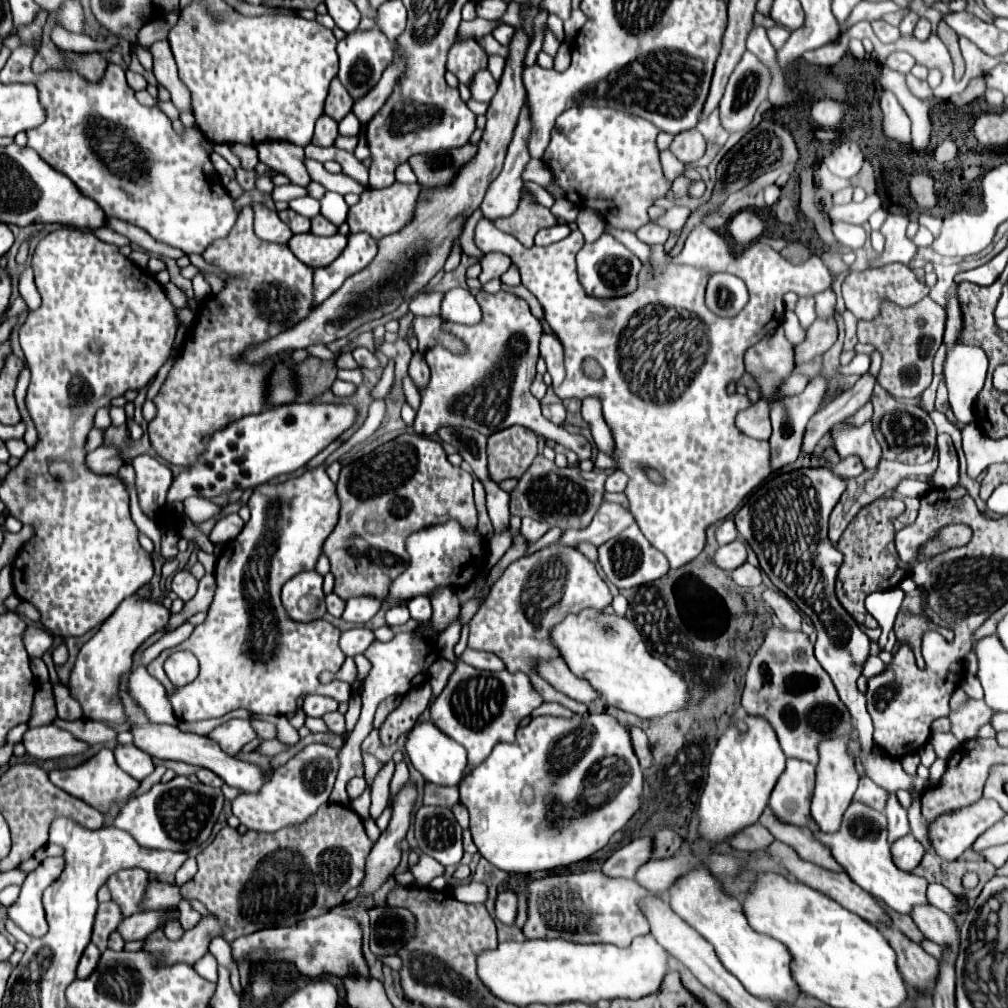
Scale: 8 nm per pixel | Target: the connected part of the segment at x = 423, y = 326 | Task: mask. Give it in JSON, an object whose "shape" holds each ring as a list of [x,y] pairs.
{"shape":[[[416,316],[412,322],[412,332],[420,342],[420,352],[426,352],[436,344],[448,346],[448,350],[452,352],[464,352],[464,344],[456,336],[442,330],[442,318],[438,316],[432,316],[432,318]]]}

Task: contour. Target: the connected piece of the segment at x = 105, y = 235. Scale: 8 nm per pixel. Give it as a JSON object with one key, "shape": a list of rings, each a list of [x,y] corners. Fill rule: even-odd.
{"shape":[[[94,228],[92,230],[94,234],[96,234],[96,238],[100,238],[100,240],[104,240],[104,242],[108,242],[108,244],[116,244],[116,246],[126,246],[126,244],[130,244],[130,240],[126,238],[126,236],[122,236],[122,234],[118,234],[118,232],[114,232],[114,230],[110,230],[110,228]]]}

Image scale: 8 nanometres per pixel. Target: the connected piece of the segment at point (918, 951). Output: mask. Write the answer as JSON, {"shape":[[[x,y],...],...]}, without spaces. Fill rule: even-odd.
{"shape":[[[880,926],[880,932],[896,952],[896,964],[904,982],[918,990],[932,988],[938,978],[938,960],[924,952],[920,944],[912,942],[898,930],[894,932],[890,926]]]}

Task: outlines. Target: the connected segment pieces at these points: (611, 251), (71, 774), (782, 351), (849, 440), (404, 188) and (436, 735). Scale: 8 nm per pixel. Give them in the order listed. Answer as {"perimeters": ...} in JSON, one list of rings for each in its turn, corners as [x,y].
{"perimeters":[[[[602,234],[592,244],[584,244],[584,248],[576,256],[576,264],[578,264],[580,284],[584,286],[584,290],[590,296],[598,296],[598,298],[624,296],[624,294],[634,292],[636,286],[638,286],[636,276],[638,276],[638,272],[642,268],[642,262],[624,244],[620,244],[610,234]]],[[[102,748],[98,754],[94,754],[90,760],[82,762],[80,766],[74,766],[74,768],[66,768],[66,770],[50,770],[50,782],[58,788],[62,788],[64,792],[100,808],[100,812],[108,812],[110,808],[110,802],[114,800],[120,800],[120,804],[126,802],[126,798],[140,786],[132,776],[128,776],[114,760],[114,754],[112,750],[108,748]]],[[[770,332],[770,336],[764,336],[762,342],[758,342],[756,346],[752,346],[746,352],[744,362],[746,362],[746,372],[758,380],[758,384],[762,388],[762,396],[768,398],[776,392],[780,382],[786,380],[790,376],[790,372],[794,370],[794,346],[786,340],[784,332]]],[[[866,422],[864,426],[858,426],[858,428],[838,424],[832,430],[832,436],[834,436],[834,448],[840,454],[840,458],[856,454],[862,460],[864,470],[876,470],[878,468],[882,448],[880,448],[878,440],[874,438],[872,422]]],[[[394,182],[392,186],[380,188],[380,190],[366,190],[360,196],[360,202],[356,206],[352,206],[350,212],[348,212],[350,232],[352,234],[368,232],[376,240],[380,240],[388,234],[394,234],[396,230],[406,226],[408,220],[412,220],[412,212],[414,212],[418,192],[420,192],[418,184],[402,184],[402,182]]],[[[418,722],[414,728],[406,734],[404,750],[412,762],[412,766],[430,782],[442,784],[442,786],[458,786],[462,780],[462,772],[466,768],[466,750],[458,742],[452,742],[446,734],[442,734],[434,722]]]]}

